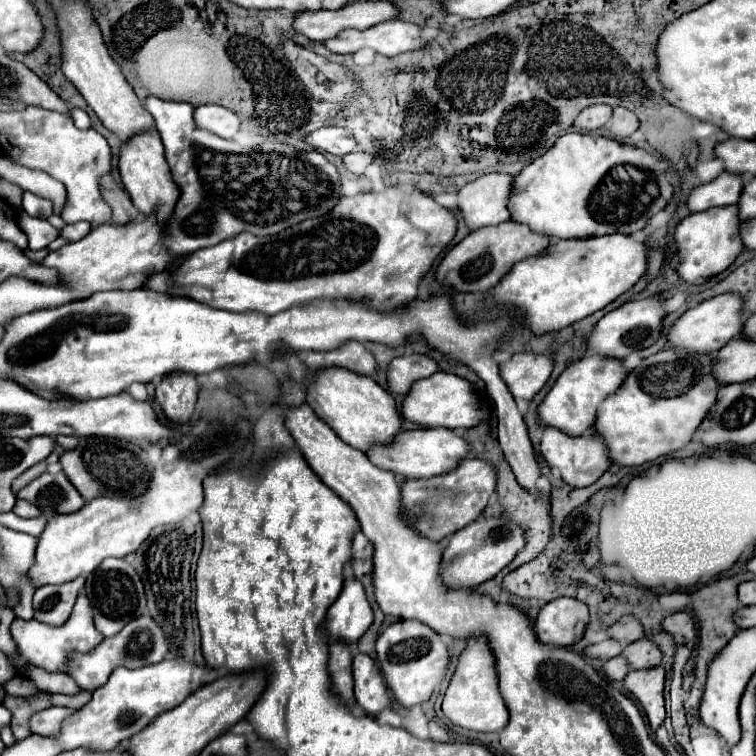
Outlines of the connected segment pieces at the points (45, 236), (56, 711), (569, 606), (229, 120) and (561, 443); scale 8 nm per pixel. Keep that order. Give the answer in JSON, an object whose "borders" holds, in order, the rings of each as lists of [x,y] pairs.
{"borders":[[[[24,211],[18,217],[18,225],[26,233],[28,249],[32,249],[32,251],[48,247],[48,243],[52,243],[60,235],[60,231],[54,225],[50,225],[46,219],[34,219],[34,217],[26,215]]],[[[50,707],[40,713],[36,713],[30,719],[30,729],[32,733],[38,733],[42,737],[58,737],[62,729],[62,721],[74,715],[74,709],[70,707]]],[[[558,597],[546,603],[534,623],[534,631],[542,643],[568,647],[576,641],[576,623],[588,621],[586,603],[572,597]]],[[[202,105],[194,111],[196,125],[222,139],[234,139],[240,131],[240,117],[222,105]]],[[[546,427],[542,443],[540,443],[540,453],[548,461],[548,465],[556,467],[560,471],[562,479],[574,487],[586,487],[586,485],[598,481],[602,477],[602,473],[610,467],[610,455],[608,455],[606,443],[594,429],[586,431],[586,435],[572,437],[560,429]]]]}

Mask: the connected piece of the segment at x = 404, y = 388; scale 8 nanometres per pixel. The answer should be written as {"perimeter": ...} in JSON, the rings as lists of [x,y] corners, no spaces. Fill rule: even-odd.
{"perimeter":[[[410,353],[410,355],[396,357],[390,363],[388,383],[390,383],[392,391],[396,391],[400,395],[408,395],[416,381],[426,379],[436,371],[440,371],[440,365],[434,359],[430,359],[428,355]]]}

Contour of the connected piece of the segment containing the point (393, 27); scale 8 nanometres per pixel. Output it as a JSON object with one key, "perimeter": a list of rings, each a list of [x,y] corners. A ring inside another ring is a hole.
{"perimeter":[[[394,19],[374,25],[366,31],[346,29],[338,37],[324,43],[334,53],[356,53],[360,49],[372,49],[386,57],[396,57],[408,51],[424,49],[428,39],[422,35],[422,27],[410,21]]]}

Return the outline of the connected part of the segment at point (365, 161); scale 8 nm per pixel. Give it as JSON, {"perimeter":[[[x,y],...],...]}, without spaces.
{"perimeter":[[[356,151],[356,153],[350,153],[350,155],[344,157],[346,169],[350,169],[354,175],[362,175],[372,161],[374,161],[374,157],[370,157],[370,155],[364,153],[364,151]]]}

